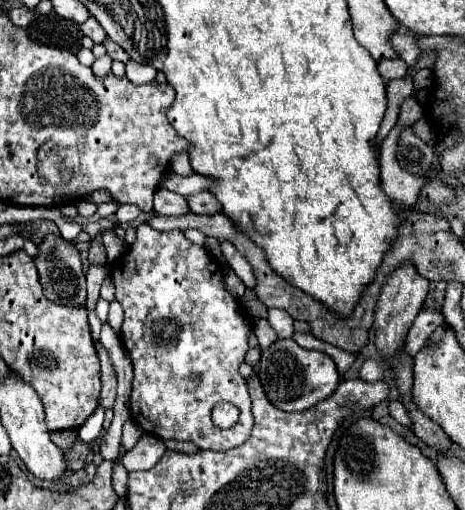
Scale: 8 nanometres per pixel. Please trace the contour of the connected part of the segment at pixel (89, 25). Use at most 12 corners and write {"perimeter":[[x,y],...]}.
{"perimeter":[[90,17],[82,33],[94,43],[102,43],[108,35],[102,25]]}

